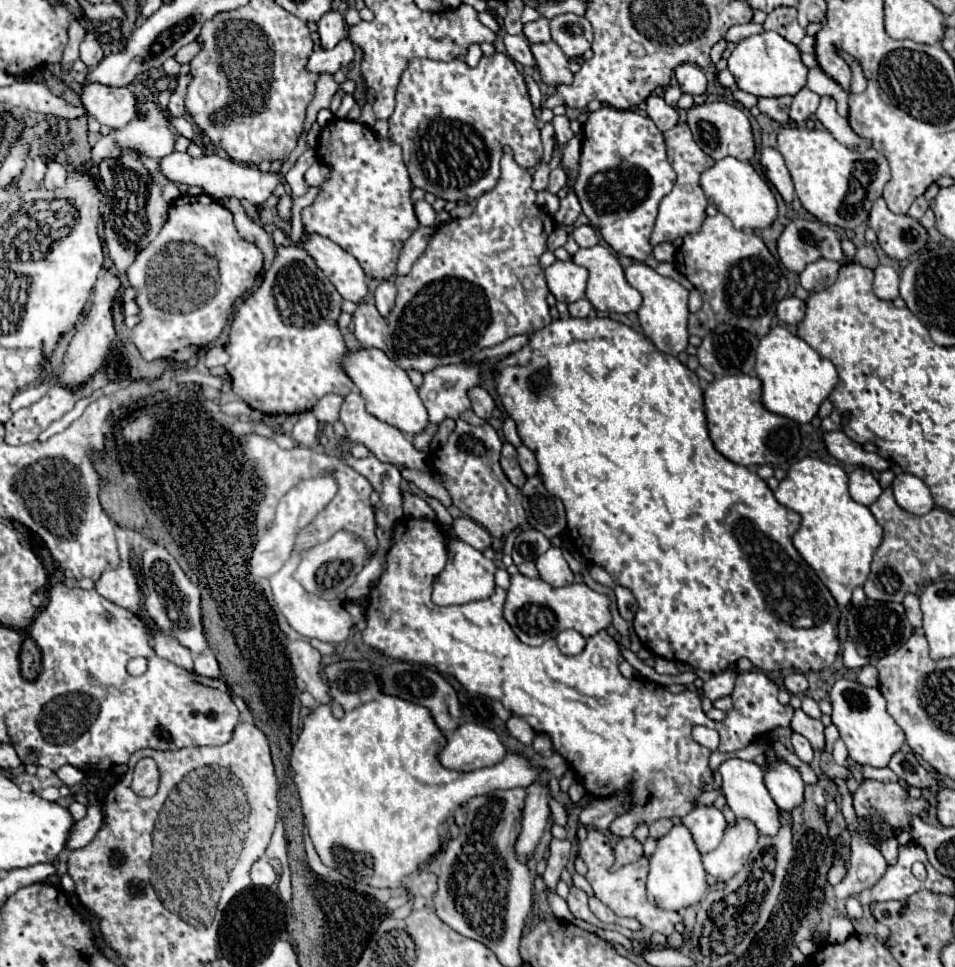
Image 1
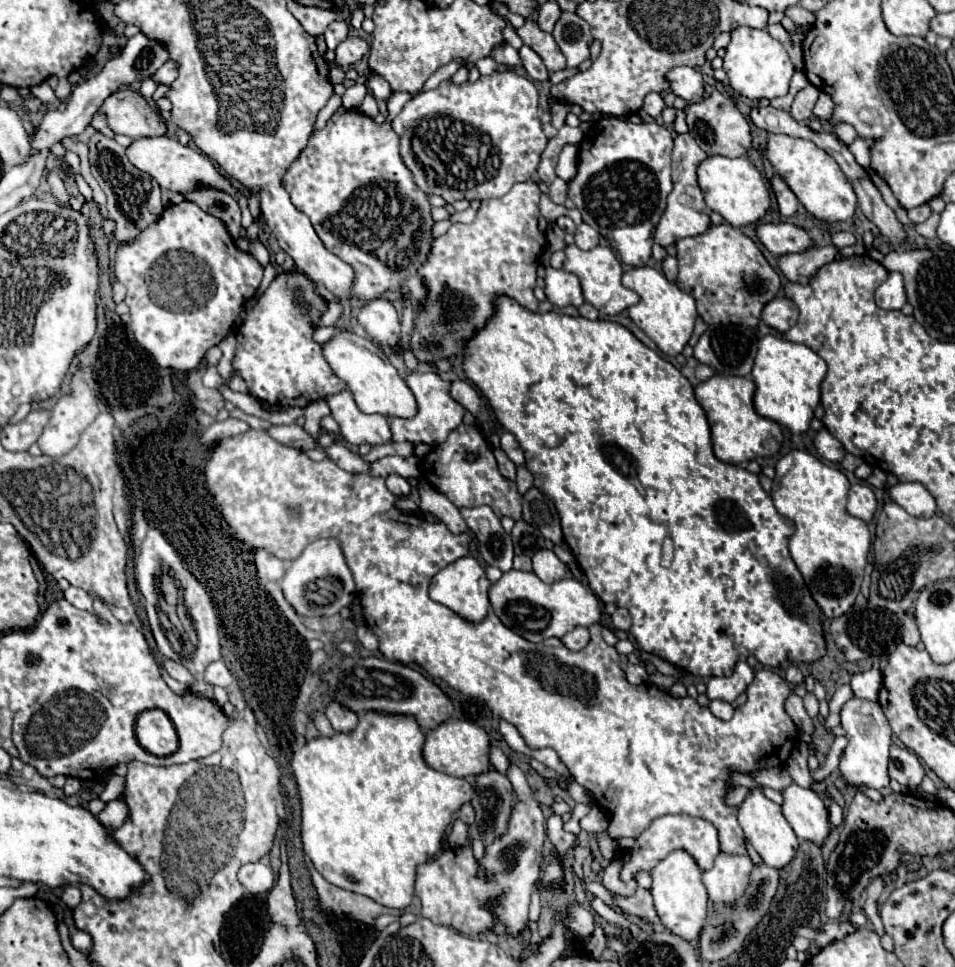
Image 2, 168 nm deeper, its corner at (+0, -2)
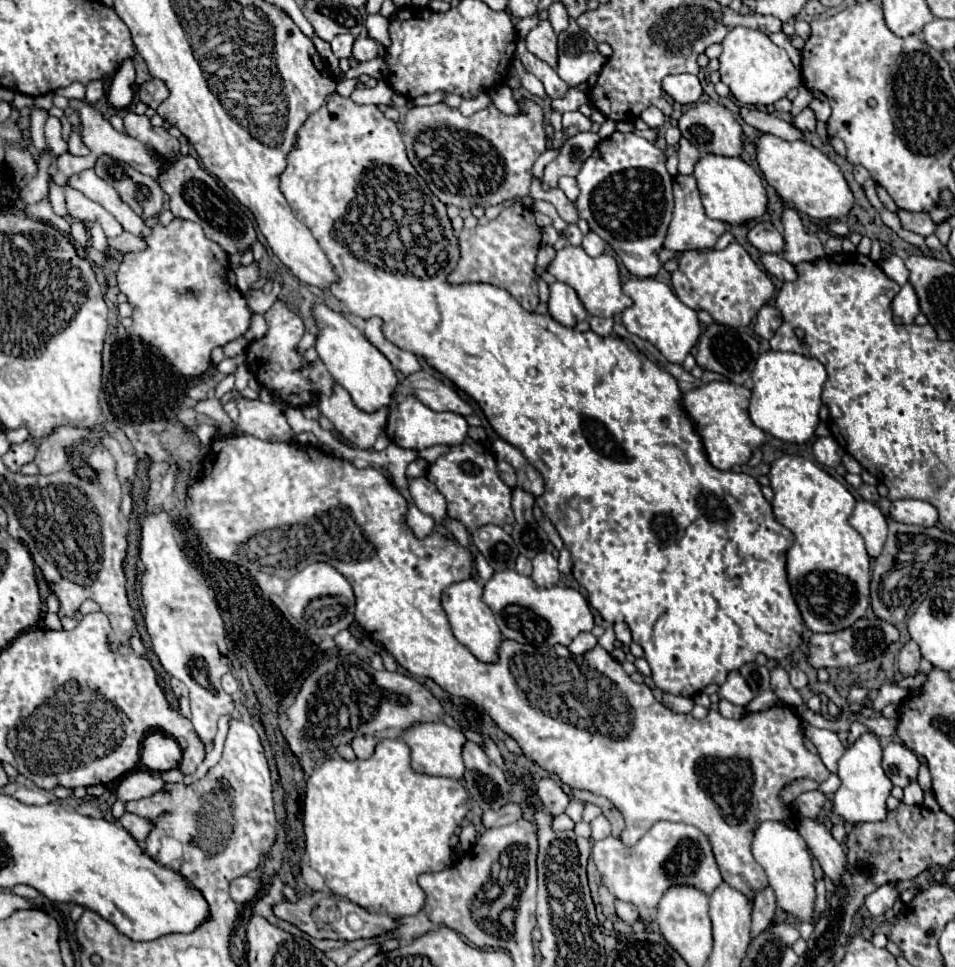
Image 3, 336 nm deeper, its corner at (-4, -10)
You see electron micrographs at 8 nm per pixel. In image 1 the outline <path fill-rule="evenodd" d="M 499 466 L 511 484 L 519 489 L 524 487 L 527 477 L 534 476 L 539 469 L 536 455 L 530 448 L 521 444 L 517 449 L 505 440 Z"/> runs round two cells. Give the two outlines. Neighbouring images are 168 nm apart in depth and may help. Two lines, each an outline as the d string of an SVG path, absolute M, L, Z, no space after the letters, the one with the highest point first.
M503 441L503 447L501 451L501 460L499 466L502 473L508 478L508 480L521 489L524 487L525 480L527 480L526 474L523 474L523 470L519 464L517 457L517 448L514 448L508 441Z
M521 444L517 449L517 457L523 474L526 474L526 477L534 476L538 473L538 461L530 448Z

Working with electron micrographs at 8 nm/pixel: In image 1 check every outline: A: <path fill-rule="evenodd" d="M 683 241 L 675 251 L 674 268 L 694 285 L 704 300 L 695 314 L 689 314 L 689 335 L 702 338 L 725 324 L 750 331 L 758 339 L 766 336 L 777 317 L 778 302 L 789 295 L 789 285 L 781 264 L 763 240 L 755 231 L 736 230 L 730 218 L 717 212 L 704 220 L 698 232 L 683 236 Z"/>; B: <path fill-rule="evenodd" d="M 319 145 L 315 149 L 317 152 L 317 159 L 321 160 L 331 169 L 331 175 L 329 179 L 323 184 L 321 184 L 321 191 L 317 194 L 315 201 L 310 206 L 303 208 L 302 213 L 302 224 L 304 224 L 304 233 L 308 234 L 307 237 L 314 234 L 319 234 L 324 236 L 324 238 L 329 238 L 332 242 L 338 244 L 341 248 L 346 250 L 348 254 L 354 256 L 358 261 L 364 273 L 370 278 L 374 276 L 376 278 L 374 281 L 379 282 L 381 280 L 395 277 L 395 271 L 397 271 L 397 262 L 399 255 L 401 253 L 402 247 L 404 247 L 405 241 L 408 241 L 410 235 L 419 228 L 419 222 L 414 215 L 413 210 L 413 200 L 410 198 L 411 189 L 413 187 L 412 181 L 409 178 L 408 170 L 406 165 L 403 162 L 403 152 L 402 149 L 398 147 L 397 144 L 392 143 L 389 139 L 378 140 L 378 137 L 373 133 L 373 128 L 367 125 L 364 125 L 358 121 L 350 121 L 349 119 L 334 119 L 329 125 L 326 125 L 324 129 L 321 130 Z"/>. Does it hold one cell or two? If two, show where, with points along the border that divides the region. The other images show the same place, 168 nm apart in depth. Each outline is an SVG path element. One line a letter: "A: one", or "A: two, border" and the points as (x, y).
A: one
B: one

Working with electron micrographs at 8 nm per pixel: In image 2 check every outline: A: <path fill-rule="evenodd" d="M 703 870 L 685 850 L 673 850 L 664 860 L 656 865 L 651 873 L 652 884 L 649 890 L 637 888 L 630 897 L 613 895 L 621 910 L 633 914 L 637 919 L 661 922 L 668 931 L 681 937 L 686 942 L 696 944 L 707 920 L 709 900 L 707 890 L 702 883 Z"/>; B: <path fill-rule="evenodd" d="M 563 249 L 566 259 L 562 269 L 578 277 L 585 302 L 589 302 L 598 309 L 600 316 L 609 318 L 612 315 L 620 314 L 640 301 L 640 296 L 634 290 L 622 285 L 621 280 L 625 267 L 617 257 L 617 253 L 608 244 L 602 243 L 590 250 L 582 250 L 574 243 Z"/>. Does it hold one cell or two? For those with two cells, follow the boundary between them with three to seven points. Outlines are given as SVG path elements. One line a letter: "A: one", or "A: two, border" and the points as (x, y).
A: two, border (649, 890), (655, 914), (659, 921)
B: one

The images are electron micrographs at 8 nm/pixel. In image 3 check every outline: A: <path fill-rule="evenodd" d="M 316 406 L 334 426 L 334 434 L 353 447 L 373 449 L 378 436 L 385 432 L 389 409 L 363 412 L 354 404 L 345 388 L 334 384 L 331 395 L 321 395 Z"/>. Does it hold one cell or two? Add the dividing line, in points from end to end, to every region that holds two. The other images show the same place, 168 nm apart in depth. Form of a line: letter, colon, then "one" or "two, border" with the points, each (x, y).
A: one

